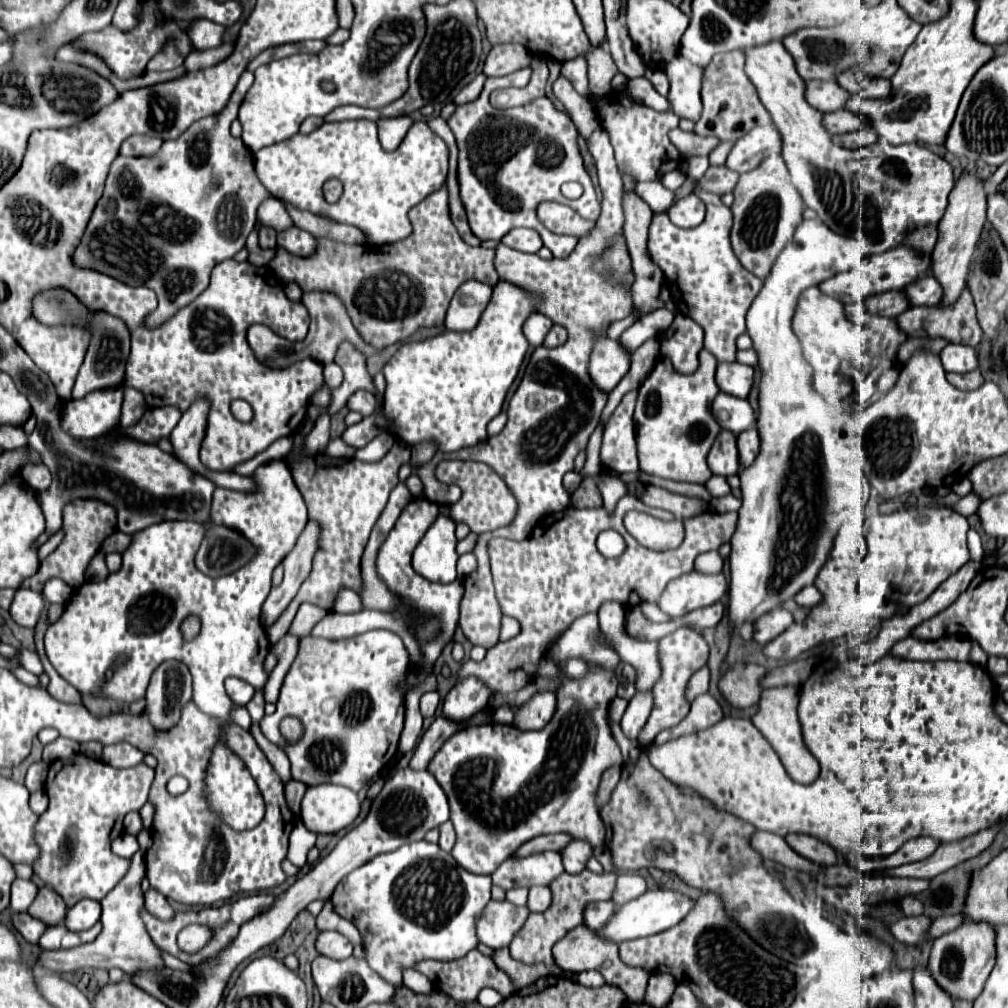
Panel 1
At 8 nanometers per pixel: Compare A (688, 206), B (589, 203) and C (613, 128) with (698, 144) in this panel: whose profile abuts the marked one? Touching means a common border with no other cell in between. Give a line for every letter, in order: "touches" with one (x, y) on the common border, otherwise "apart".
A: apart
B: apart
C: touches (673, 143)

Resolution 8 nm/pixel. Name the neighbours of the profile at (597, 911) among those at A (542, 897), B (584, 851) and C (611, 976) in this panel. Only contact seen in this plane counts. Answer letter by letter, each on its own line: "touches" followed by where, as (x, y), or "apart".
A: apart
B: apart
C: touches (591, 928)

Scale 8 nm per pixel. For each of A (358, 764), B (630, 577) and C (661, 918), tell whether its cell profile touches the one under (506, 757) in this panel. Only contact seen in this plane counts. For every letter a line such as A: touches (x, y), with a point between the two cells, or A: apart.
A: apart
B: touches (539, 665)
C: apart

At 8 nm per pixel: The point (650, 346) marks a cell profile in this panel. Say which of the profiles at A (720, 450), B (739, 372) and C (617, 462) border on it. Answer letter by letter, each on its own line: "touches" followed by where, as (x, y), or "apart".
A: apart
B: apart
C: touches (619, 403)

